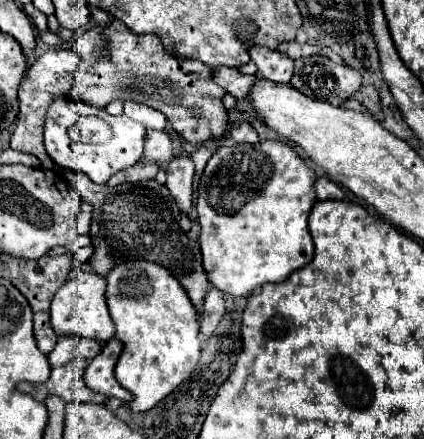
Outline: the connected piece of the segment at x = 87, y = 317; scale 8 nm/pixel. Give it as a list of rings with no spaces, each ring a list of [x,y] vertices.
[[[79,271],[73,279],[69,279],[53,297],[51,303],[51,325],[57,335],[81,335],[89,339],[97,339],[105,343],[113,339],[115,325],[111,321],[107,301],[105,301],[107,279],[99,277],[93,271]]]

